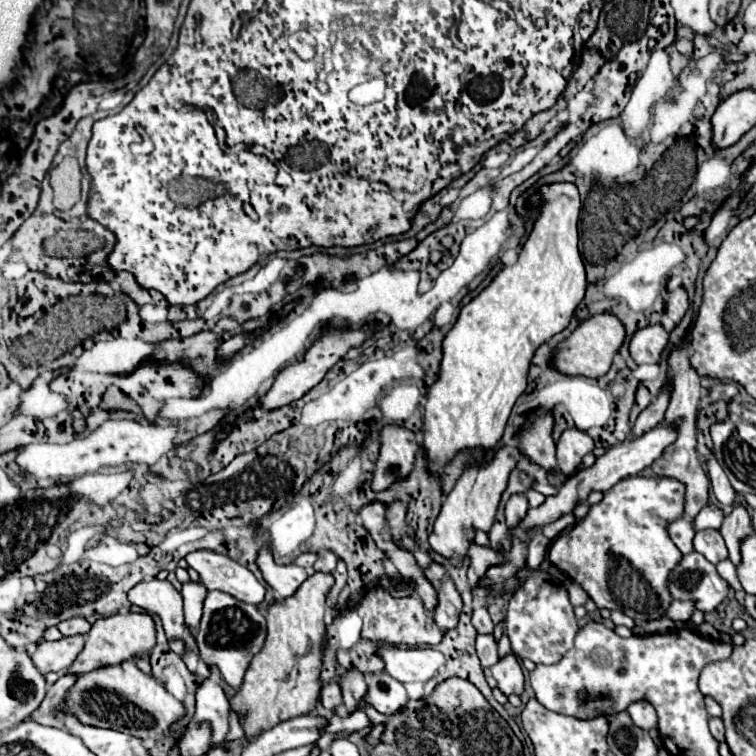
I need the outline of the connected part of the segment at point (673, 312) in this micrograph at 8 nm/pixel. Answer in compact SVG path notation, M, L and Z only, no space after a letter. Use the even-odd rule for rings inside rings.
M682 287L670 291L668 297L666 297L666 307L664 307L666 315L668 315L674 323L678 323L678 321L684 317L686 309L688 309L688 295L686 295L686 291L684 291Z

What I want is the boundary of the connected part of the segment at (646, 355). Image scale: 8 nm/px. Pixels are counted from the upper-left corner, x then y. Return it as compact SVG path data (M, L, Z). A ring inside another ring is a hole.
M648 325L638 329L630 339L630 355L640 363L658 363L668 343L668 331L662 325Z

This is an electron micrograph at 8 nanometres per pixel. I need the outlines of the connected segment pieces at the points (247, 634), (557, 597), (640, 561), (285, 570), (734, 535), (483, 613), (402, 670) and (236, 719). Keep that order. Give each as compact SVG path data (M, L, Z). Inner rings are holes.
M213 590L204 601L204 615L196 635L198 653L206 661L206 665L216 665L222 673L222 679L234 689L242 685L244 673L250 667L252 657L260 651L266 637L266 619L258 613L254 605L242 603L236 597Z
M542 571L530 575L524 585L512 595L506 613L506 635L510 637L512 653L516 653L520 659L530 659L544 665L558 663L562 655L574 647L576 631L578 621L568 601L566 587L548 581Z
M668 477L622 479L604 493L598 505L590 507L582 523L552 541L548 557L590 595L598 609L620 609L636 623L660 619L672 603L666 589L668 573L682 557L668 537L666 525L682 517L682 509L684 485L680 481ZM622 573L624 579L620 579Z
M268 545L260 549L256 563L258 563L258 569L262 571L264 581L276 591L280 599L286 599L288 595L292 595L298 589L298 585L308 577L308 573L294 563L288 563L288 565L276 563Z
M736 503L734 511L728 517L724 517L724 523L720 527L720 533L730 551L730 561L734 565L740 563L740 541L744 537L748 537L750 531L752 531L752 523L750 523L750 515L746 511L746 505Z
M473 595L472 607L473 611L476 609L476 611L472 613L472 625L476 627L476 631L478 631L478 633L492 633L494 623L492 623L492 619L490 619L490 613L488 613L486 605L481 602L476 595Z
M378 647L378 657L390 673L400 683L428 681L438 671L442 655L434 649L400 649L400 647Z
M230 709L230 717L228 717L228 719L230 719L228 741L234 741L234 739L242 739L242 737L244 737L244 727L242 727L242 719L240 719L240 713Z

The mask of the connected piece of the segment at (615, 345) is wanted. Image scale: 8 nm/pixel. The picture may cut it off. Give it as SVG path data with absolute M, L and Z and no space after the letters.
M602 313L602 315L594 315L586 321L582 321L576 331L562 341L554 351L552 351L552 367L560 373L570 373L574 369L574 363L580 359L580 371L584 371L586 377L602 377L608 373L610 365L612 365L612 357L618 353L622 341L624 341L624 327L622 323L610 315L610 313Z

